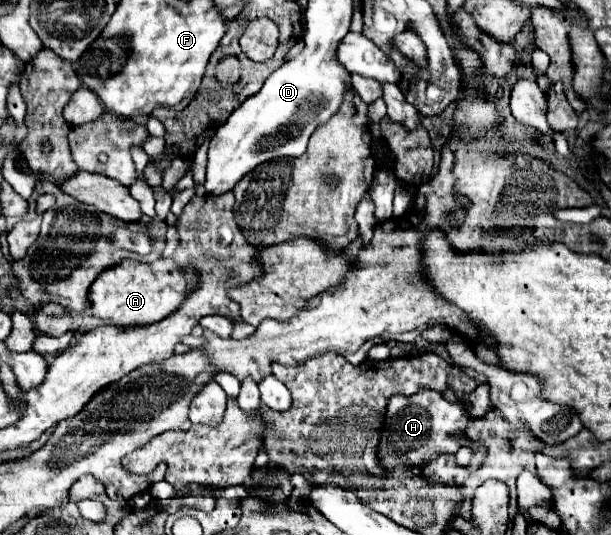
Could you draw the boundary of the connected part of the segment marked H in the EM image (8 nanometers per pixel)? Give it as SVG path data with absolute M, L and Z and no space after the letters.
M422 389L412 397L396 395L388 403L388 411L384 417L382 437L378 455L386 469L394 469L398 465L420 465L430 461L442 453L456 453L464 439L464 429L470 421L470 415L462 401L450 403L442 397L442 393L434 389Z

